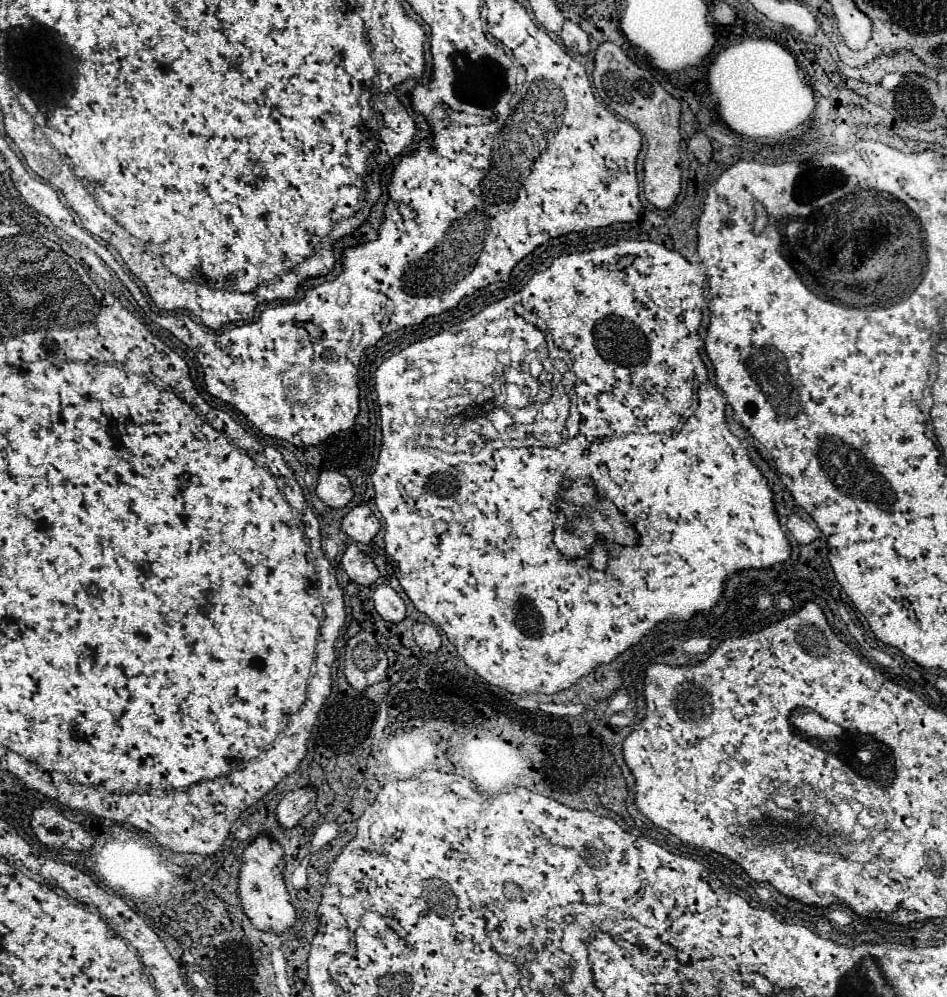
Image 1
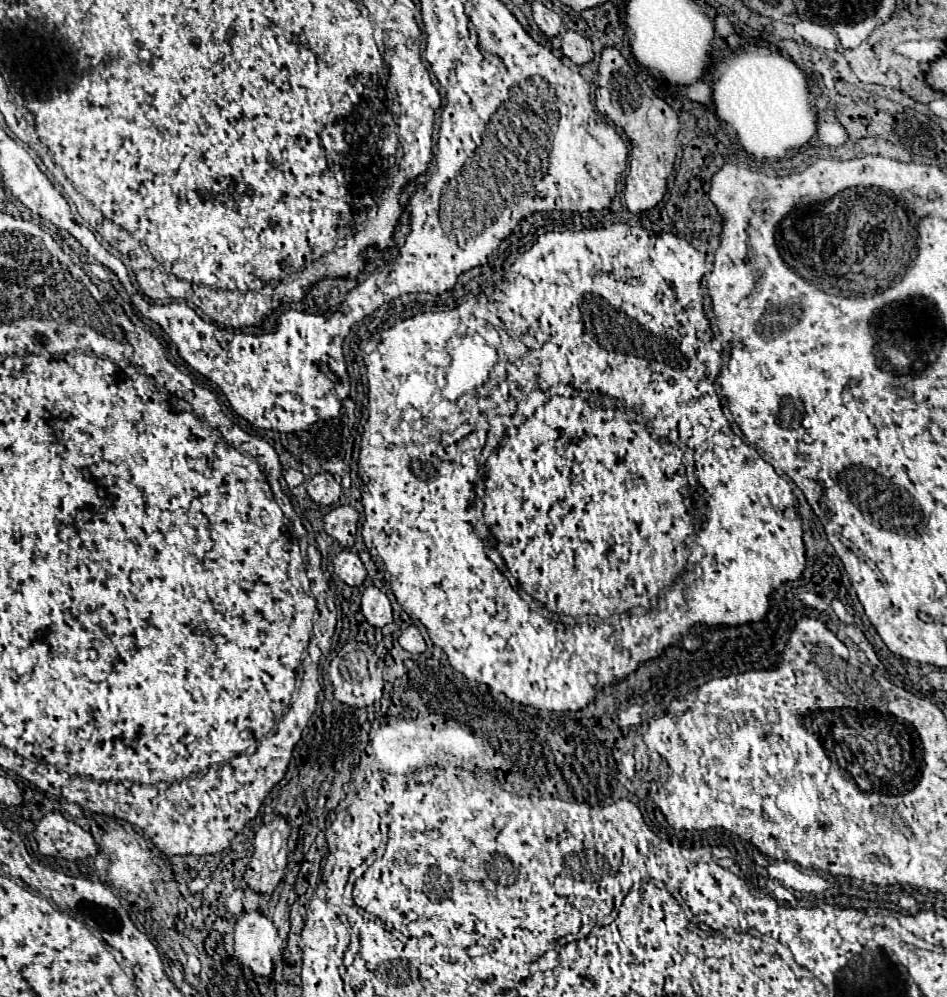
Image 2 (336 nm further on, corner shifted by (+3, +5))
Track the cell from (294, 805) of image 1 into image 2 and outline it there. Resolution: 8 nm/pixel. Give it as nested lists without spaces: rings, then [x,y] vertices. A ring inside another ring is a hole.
[[[277,816],[269,826],[259,828],[253,840],[253,856],[247,864],[245,882],[253,892],[271,894],[283,880],[287,864],[287,838],[289,824],[283,816]]]

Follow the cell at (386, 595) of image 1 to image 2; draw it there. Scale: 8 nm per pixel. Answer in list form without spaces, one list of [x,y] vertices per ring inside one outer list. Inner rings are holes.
[[[369,586],[363,592],[361,612],[363,612],[365,620],[375,628],[383,628],[385,624],[389,624],[393,620],[393,610],[391,610],[389,598],[375,586]]]

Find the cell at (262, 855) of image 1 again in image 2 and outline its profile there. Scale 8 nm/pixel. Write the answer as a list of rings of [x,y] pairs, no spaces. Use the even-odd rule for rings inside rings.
[[[249,912],[235,926],[235,956],[251,968],[255,976],[273,972],[273,956],[281,952],[281,938],[273,922],[261,912]]]

